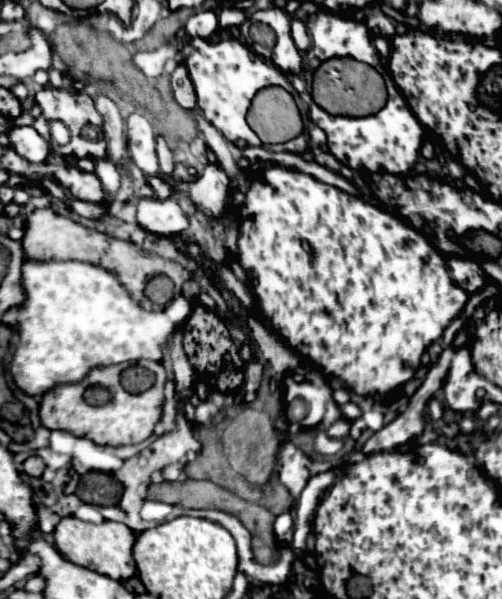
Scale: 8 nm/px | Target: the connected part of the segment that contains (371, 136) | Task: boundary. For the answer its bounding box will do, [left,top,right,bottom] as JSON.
[309,84,423,175]

